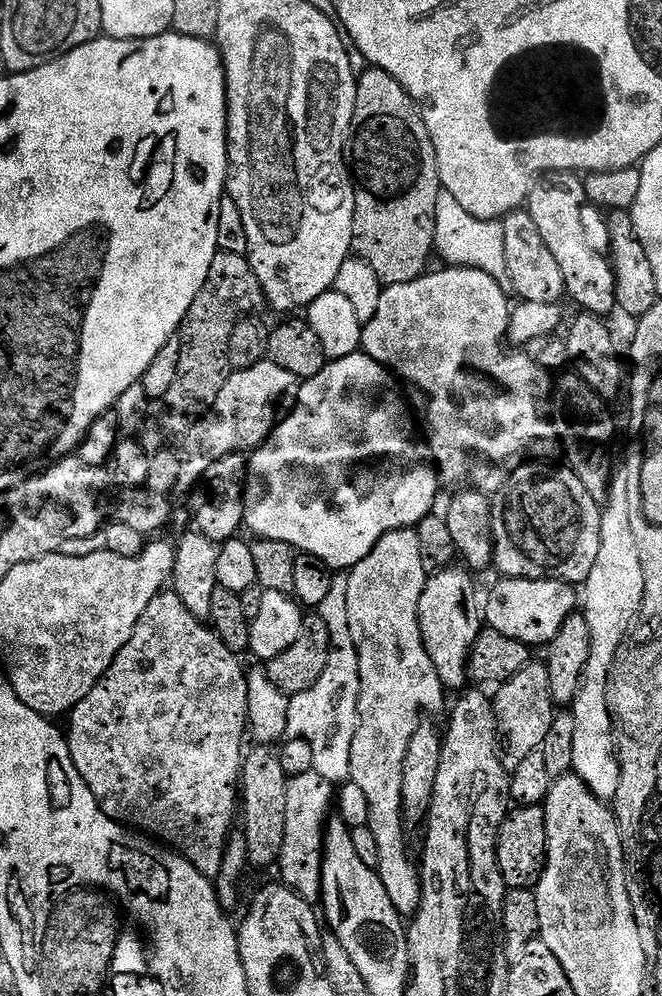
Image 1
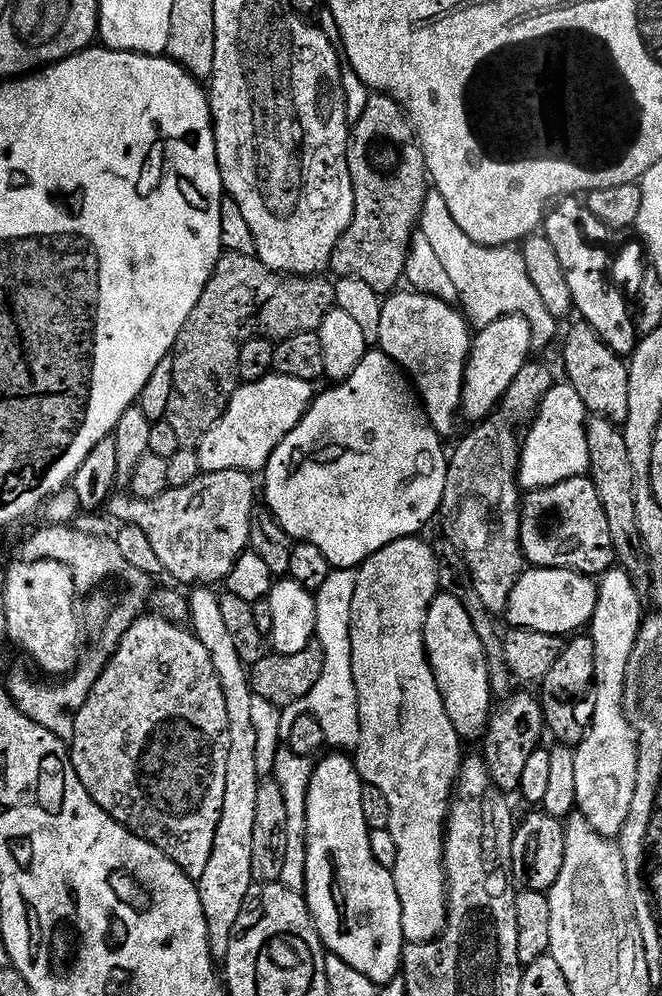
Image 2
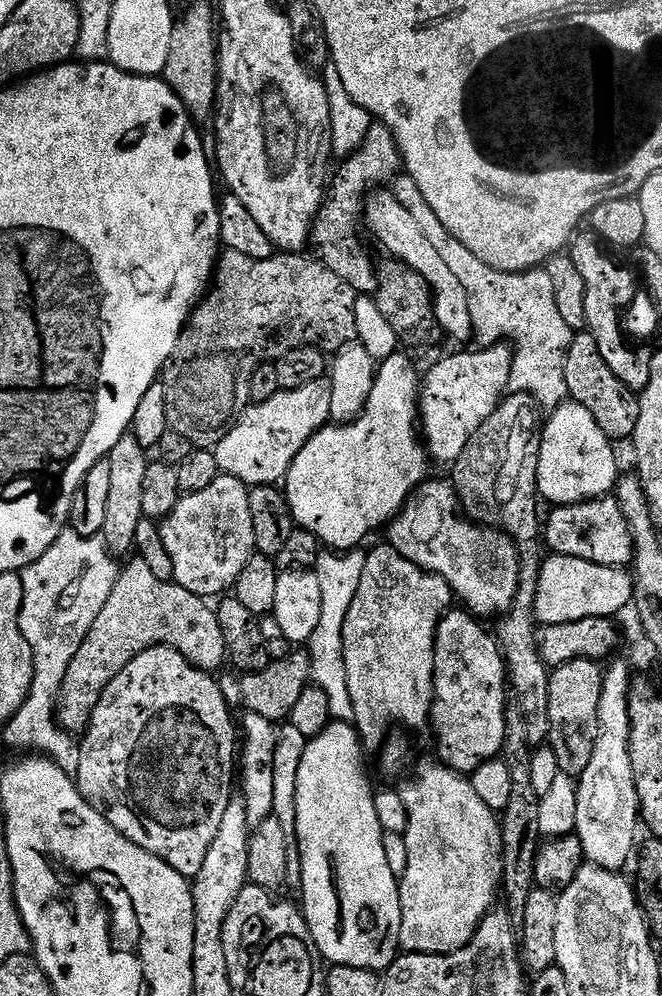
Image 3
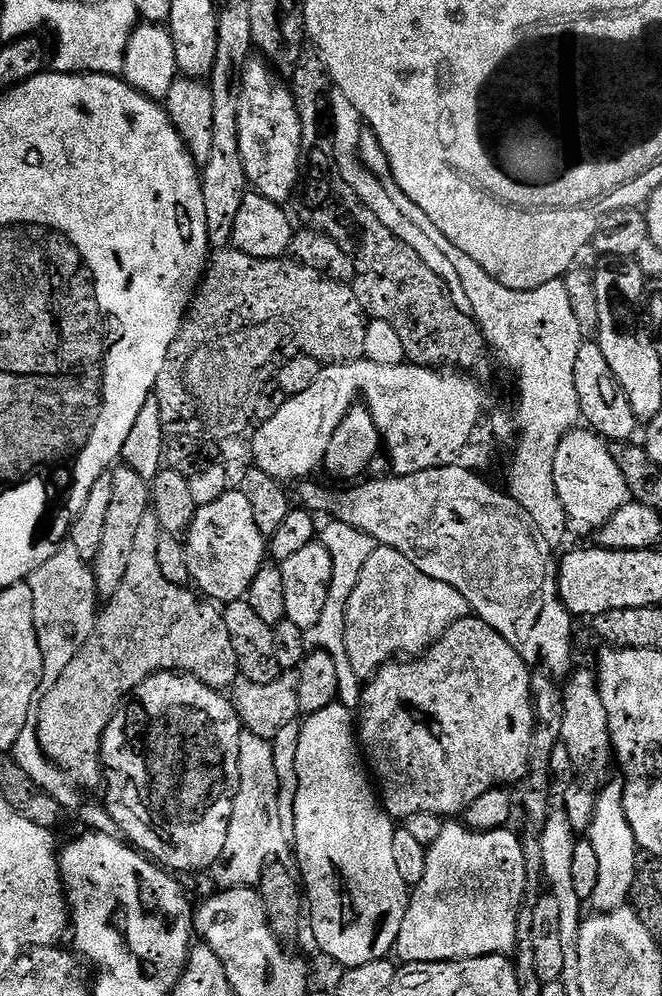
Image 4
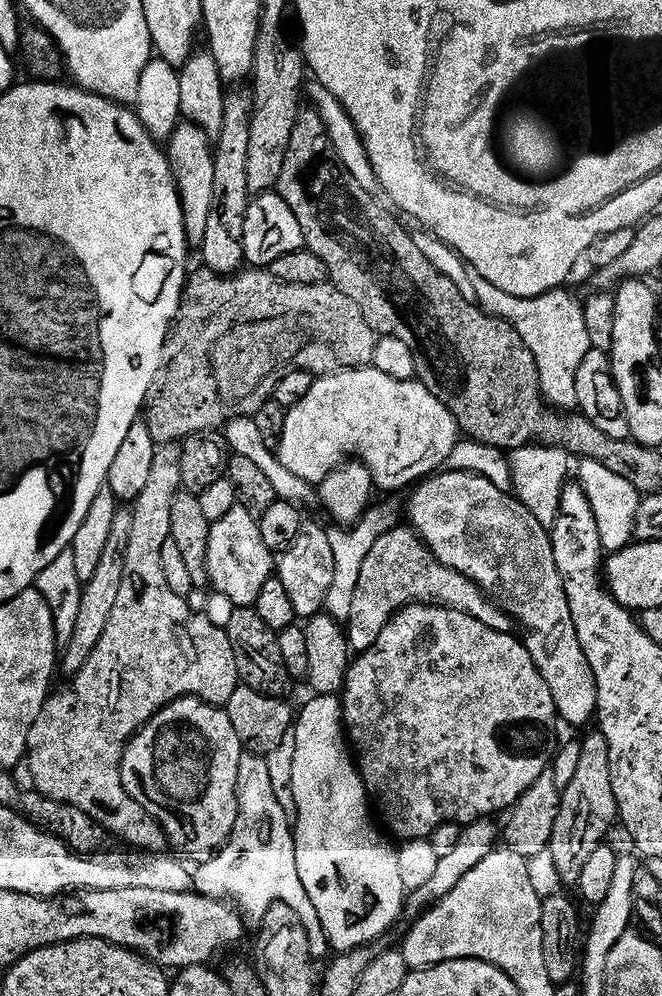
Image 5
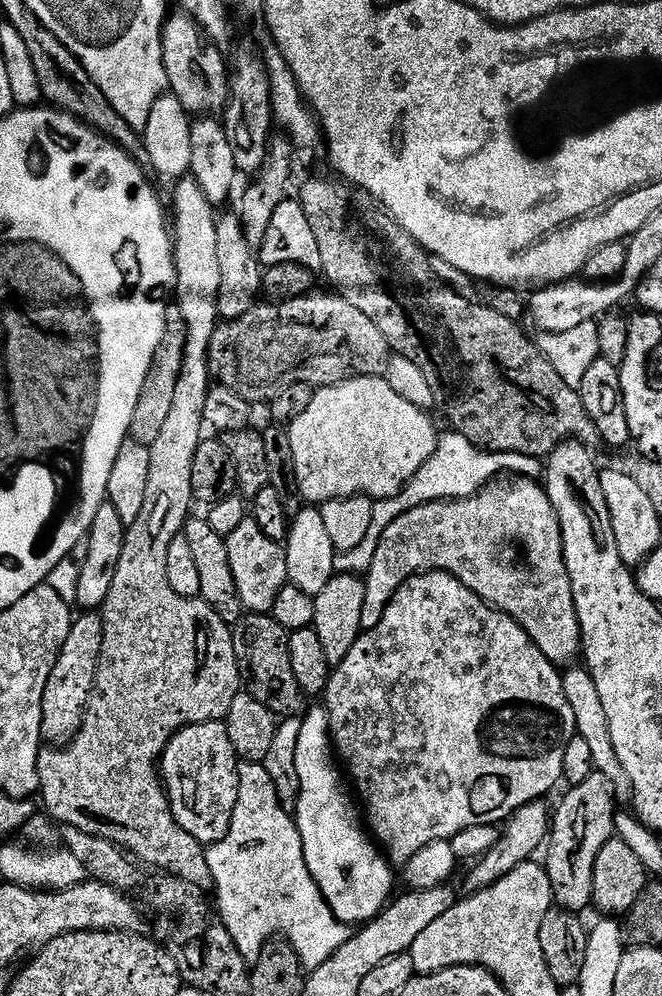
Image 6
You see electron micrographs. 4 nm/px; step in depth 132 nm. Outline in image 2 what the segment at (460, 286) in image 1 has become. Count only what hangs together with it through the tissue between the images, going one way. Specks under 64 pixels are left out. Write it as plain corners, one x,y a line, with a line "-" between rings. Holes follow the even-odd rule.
413,290
389,295
382,306
382,326
378,326
379,351
386,353
412,381
428,421
442,438
456,428
461,415
463,374
472,353
473,329
459,307
-
567,382
553,383
546,398
540,403
539,410
534,414
528,437
523,437
522,440
518,469
521,489
545,488
570,478
588,476
590,450
586,434
589,419
590,413
582,398
578,398
578,390
574,390
574,386

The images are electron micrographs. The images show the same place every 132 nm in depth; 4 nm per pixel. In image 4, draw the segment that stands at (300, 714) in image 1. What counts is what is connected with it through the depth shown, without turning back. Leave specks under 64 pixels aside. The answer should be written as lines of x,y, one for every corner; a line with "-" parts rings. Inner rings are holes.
333,519
328,525
321,527
318,532
319,543
326,546
332,563
330,590
326,598
326,610
322,610
322,618
314,626
306,629
305,645
317,652
330,654
334,658
334,667
338,669
339,703
353,710
359,709
362,682
354,674
354,666
350,666
350,658
346,655
346,634
340,628
340,620
346,614
346,606
350,602
350,594
354,594
354,586
358,586
358,577
362,574
362,566
366,566
370,554
374,554
377,543
370,534
362,534
362,530
354,530
354,526
346,526
346,522

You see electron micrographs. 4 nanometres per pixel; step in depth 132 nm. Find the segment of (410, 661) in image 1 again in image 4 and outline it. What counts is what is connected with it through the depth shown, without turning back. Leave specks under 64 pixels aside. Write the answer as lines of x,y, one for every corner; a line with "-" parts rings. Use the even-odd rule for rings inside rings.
377,546
374,554
362,566
362,574
358,577
358,586
354,586
354,594
350,594
350,602
346,606
346,655
350,658
350,666
354,666
354,674
361,682
367,682
377,672
381,664
395,661
397,658
416,658
432,647
438,638
454,622
467,620
470,609
466,598
454,590
454,586
446,586
446,582
429,580
410,558
398,554
398,550
-
448,822
435,842
427,845
424,873
411,889
406,918
402,922
402,930
398,930
394,949
395,955
400,955
404,964
469,960
479,956
515,953
522,932
520,907
524,904
524,886
529,883
530,877
524,862
521,837
508,831
507,827
502,827
477,832
463,822

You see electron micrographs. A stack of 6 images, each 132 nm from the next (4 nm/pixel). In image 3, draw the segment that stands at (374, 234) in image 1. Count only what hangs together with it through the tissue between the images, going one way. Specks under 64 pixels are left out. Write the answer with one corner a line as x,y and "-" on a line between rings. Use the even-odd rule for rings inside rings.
376,122
360,148
340,166
340,173
331,177
324,204
312,224
310,252
318,263
326,266
326,270
334,270
334,274
338,274
346,286
358,294
372,294
376,290
377,265
374,260
372,264
372,256
360,237
365,199
372,187
387,185
401,175
400,147
392,131
386,125

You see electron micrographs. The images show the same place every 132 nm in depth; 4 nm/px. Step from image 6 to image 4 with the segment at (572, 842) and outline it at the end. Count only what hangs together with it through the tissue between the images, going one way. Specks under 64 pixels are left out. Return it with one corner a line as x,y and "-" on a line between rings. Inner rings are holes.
576,670
567,677
566,683
562,688
564,713
562,714
560,740
562,747
570,754
574,773
574,779
566,793
566,799
568,799
566,811
573,830
577,834
584,834
592,826
596,798
600,795
600,789
605,783
604,775
608,772
608,763
610,765
613,763
614,753
606,718
606,706
602,706
597,673

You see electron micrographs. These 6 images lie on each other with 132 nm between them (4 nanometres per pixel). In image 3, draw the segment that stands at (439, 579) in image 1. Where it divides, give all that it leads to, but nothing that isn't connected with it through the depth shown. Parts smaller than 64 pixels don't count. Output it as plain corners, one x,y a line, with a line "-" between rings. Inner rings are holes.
459,610
449,611
448,615
440,621
438,630
436,631
436,653
434,654
434,699
432,701
432,715
430,717
431,731
436,731
436,744
440,747
439,759
443,761
449,768
453,768
456,772
461,774
470,774
478,766
482,766
488,760
497,759
501,755
500,752
506,745
508,740
508,721
506,719
510,705
510,688
508,685
508,674
504,662
504,655
500,652
500,645
496,643
495,635
491,631
488,632
483,628
481,621
477,617
469,614
467,611

